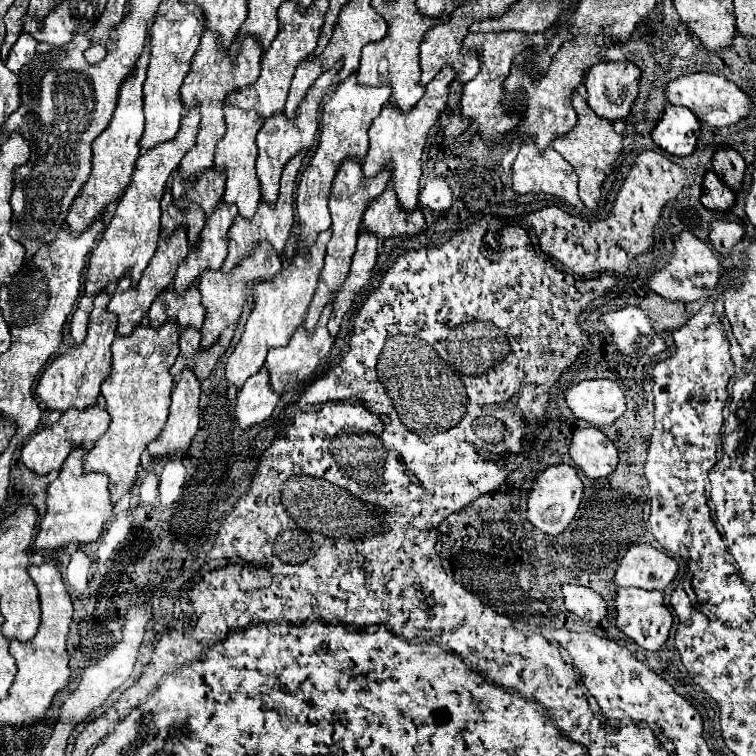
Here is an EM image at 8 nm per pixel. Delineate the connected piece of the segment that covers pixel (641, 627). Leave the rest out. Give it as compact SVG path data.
M618 589L616 595L616 625L618 629L628 635L630 639L634 639L642 649L650 649L650 651L658 651L664 641L668 639L670 627L672 627L672 615L664 605L664 597L662 591L648 591L648 589Z

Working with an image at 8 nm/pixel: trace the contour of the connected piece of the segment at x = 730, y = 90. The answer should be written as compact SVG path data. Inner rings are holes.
M694 73L688 77L678 77L674 81L670 81L666 85L666 97L672 105L682 105L688 107L690 111L694 111L694 115L716 127L728 127L734 125L742 119L746 119L750 115L750 111L754 111L754 101L750 95L746 95L738 85L726 81L726 77L718 77L718 75L710 75L710 73Z

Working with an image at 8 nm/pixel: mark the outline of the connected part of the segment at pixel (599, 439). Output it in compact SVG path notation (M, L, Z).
M588 427L578 429L570 443L572 461L588 477L606 477L618 465L618 449L612 439L608 439L600 429Z

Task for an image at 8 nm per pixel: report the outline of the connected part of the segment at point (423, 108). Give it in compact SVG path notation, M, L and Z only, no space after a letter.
M446 69L436 75L436 79L432 79L428 85L426 85L426 91L422 95L422 99L416 103L416 107L410 111L410 113L402 113L402 111L396 111L392 107L392 103L388 103L382 113L378 115L378 119L374 119L368 135L370 135L370 149L368 149L368 155L362 163L362 173L366 179L370 177L376 177L380 171L388 169L390 171L390 183L396 191L396 199L398 199L398 205L412 213L416 207L418 207L418 181L420 181L420 155L422 155L422 149L424 149L424 143L426 143L426 137L428 137L428 131L430 127L436 123L438 115L446 109L446 101L448 101L448 85L452 83L456 73L452 73L452 69Z

